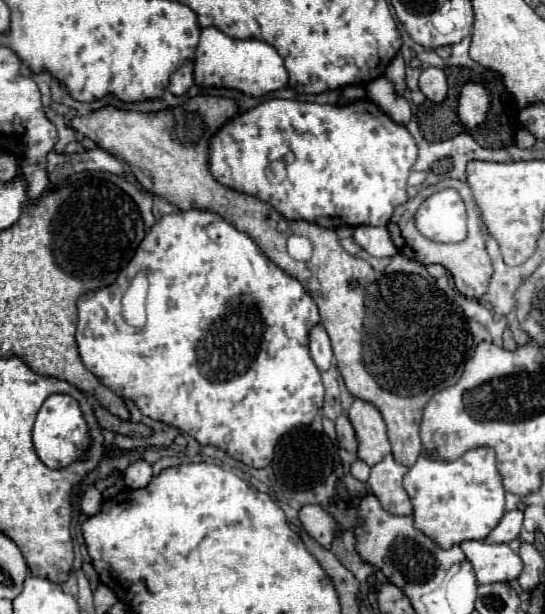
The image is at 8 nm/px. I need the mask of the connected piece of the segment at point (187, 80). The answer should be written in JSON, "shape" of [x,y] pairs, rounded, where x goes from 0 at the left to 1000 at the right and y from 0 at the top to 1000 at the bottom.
{"shape":[[[339,99],[310,129],[310,148],[317,155],[336,155],[354,138],[354,99]]]}

